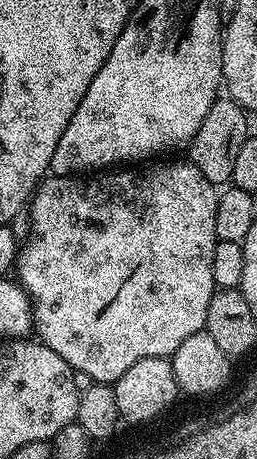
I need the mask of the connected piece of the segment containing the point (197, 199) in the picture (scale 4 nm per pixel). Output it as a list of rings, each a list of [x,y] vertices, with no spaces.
[[[153,161],[148,165],[138,166],[136,169],[113,169],[108,173],[97,173],[92,177],[49,177],[38,186],[32,200],[31,211],[33,207],[33,232],[29,235],[29,240],[24,240],[23,246],[19,251],[19,262],[16,264],[16,274],[19,276],[19,282],[26,291],[34,309],[35,318],[35,335],[42,343],[46,343],[51,349],[55,349],[55,353],[59,353],[59,357],[63,357],[63,361],[67,361],[67,365],[74,371],[82,371],[87,373],[87,377],[91,377],[94,383],[103,383],[112,385],[117,382],[119,377],[123,377],[123,373],[127,373],[127,369],[131,369],[131,365],[135,365],[135,361],[143,361],[147,357],[159,357],[164,359],[171,357],[175,353],[175,349],[179,349],[179,345],[183,345],[183,341],[187,341],[187,337],[191,337],[195,333],[205,330],[205,322],[207,321],[207,309],[211,306],[211,297],[215,290],[213,274],[211,273],[211,257],[215,257],[215,245],[217,244],[217,234],[215,233],[215,209],[217,208],[218,188],[211,181],[207,181],[207,177],[203,177],[203,173],[199,173],[197,166],[192,161],[184,161],[185,163],[161,163],[165,161]]]

